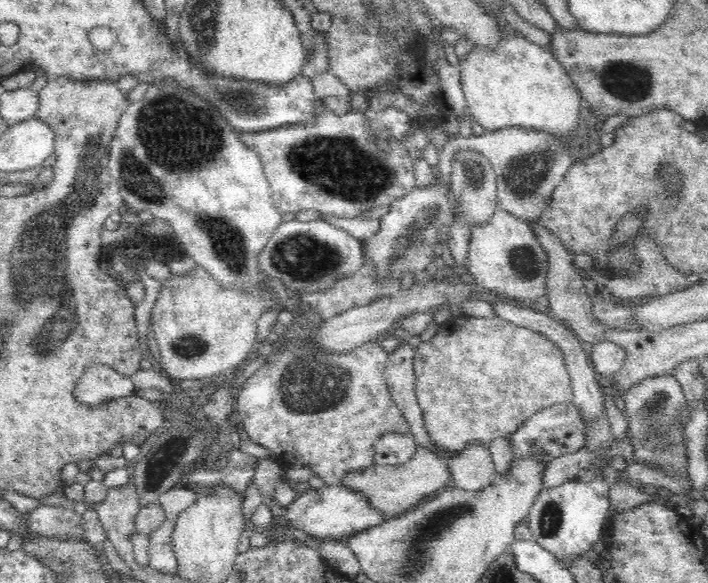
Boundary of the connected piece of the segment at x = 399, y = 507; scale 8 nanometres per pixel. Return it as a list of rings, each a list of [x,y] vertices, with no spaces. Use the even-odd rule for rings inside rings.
[[[416,442],[416,452],[412,460],[394,466],[373,464],[363,470],[354,470],[346,476],[342,486],[366,496],[376,511],[382,512],[384,518],[391,518],[451,487],[453,477],[446,462],[447,459],[435,455],[430,449]]]

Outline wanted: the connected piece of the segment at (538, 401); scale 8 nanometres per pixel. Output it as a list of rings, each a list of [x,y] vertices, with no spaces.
[[[451,316],[439,324],[433,338],[415,341],[414,349],[416,399],[423,413],[427,435],[434,441],[432,449],[458,453],[474,440],[489,446],[500,436],[517,432],[540,410],[573,402],[571,378],[562,349],[542,333],[516,326],[500,317]]]

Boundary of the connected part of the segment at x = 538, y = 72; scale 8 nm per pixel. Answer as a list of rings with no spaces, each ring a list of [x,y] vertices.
[[[515,30],[510,32],[510,36],[502,34],[502,40],[494,48],[476,46],[459,63],[458,70],[460,71],[462,90],[473,122],[478,122],[485,131],[502,130],[502,128],[518,126],[520,128],[543,130],[547,134],[563,136],[563,138],[576,134],[582,96],[580,96],[580,92],[571,76],[548,50],[532,43],[527,37],[516,33]]]

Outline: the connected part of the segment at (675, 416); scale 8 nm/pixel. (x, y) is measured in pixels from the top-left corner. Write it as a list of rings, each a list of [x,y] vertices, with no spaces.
[[[653,377],[633,387],[624,396],[628,433],[633,446],[633,462],[663,468],[670,476],[686,476],[685,428],[681,428],[681,415],[687,408],[687,399],[682,386],[675,377]]]

